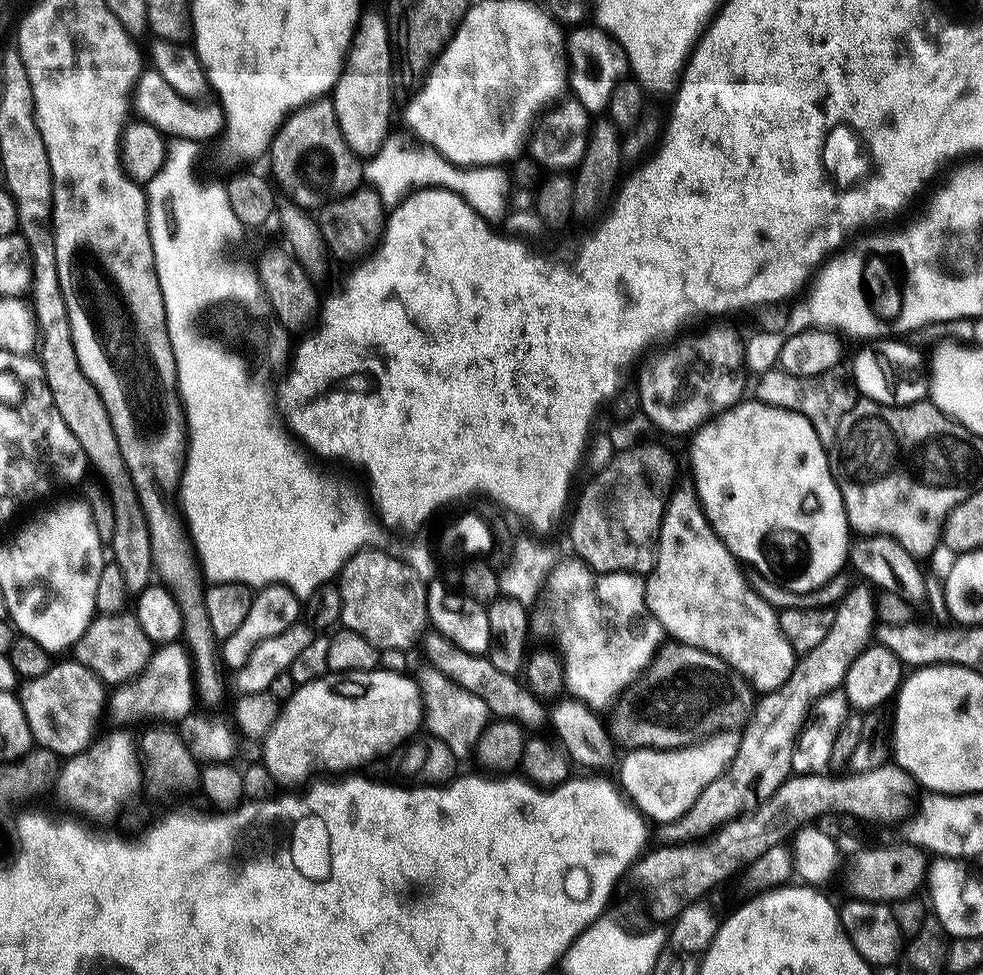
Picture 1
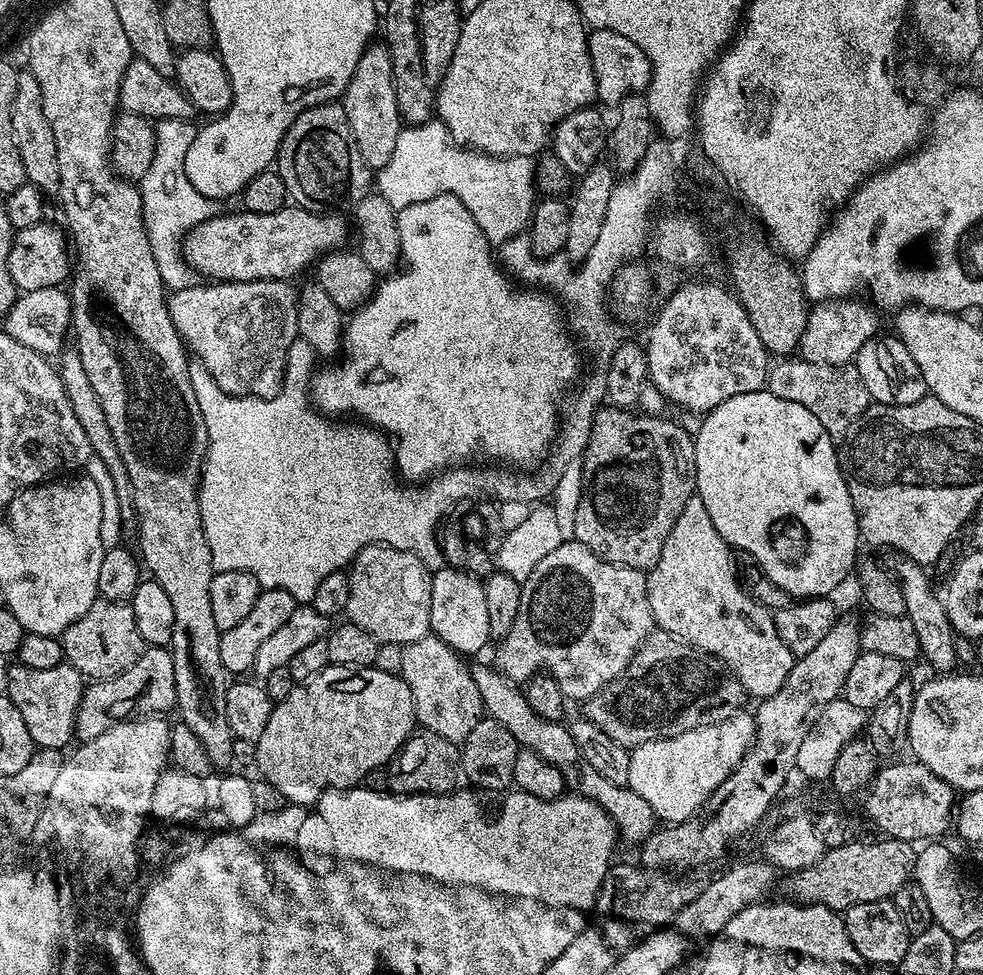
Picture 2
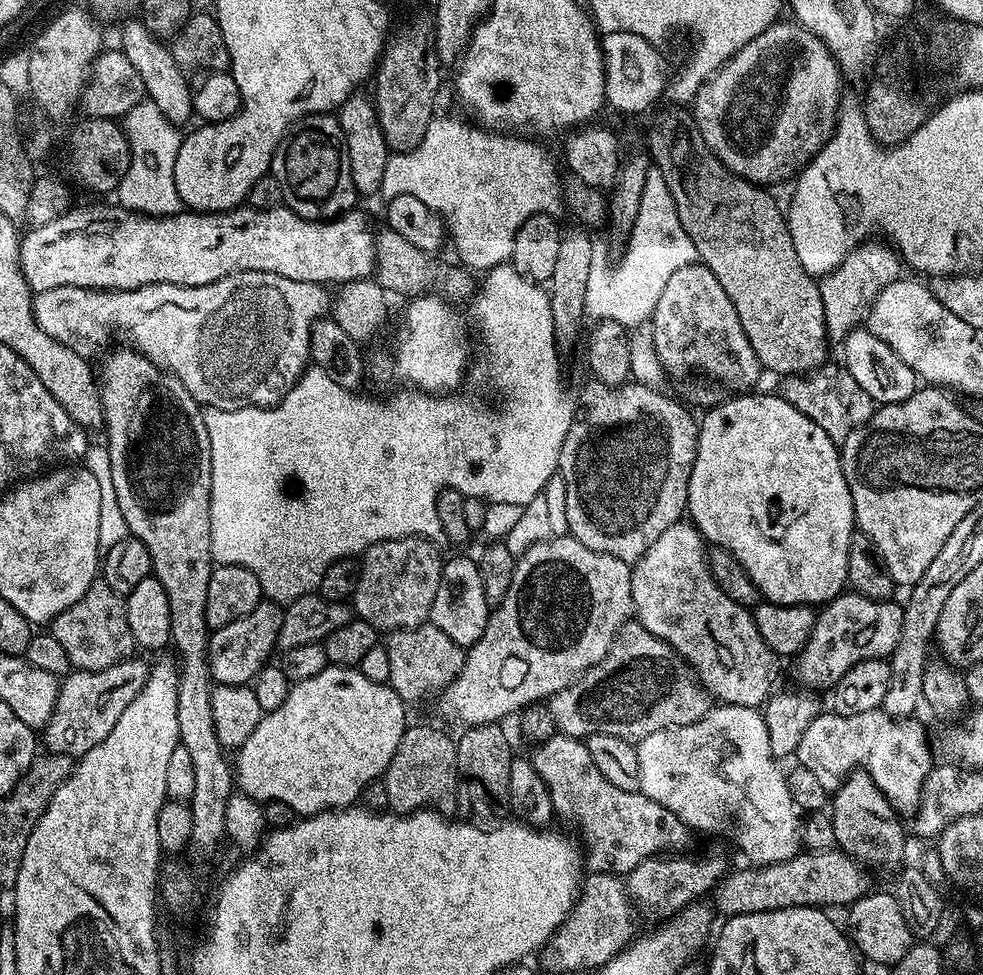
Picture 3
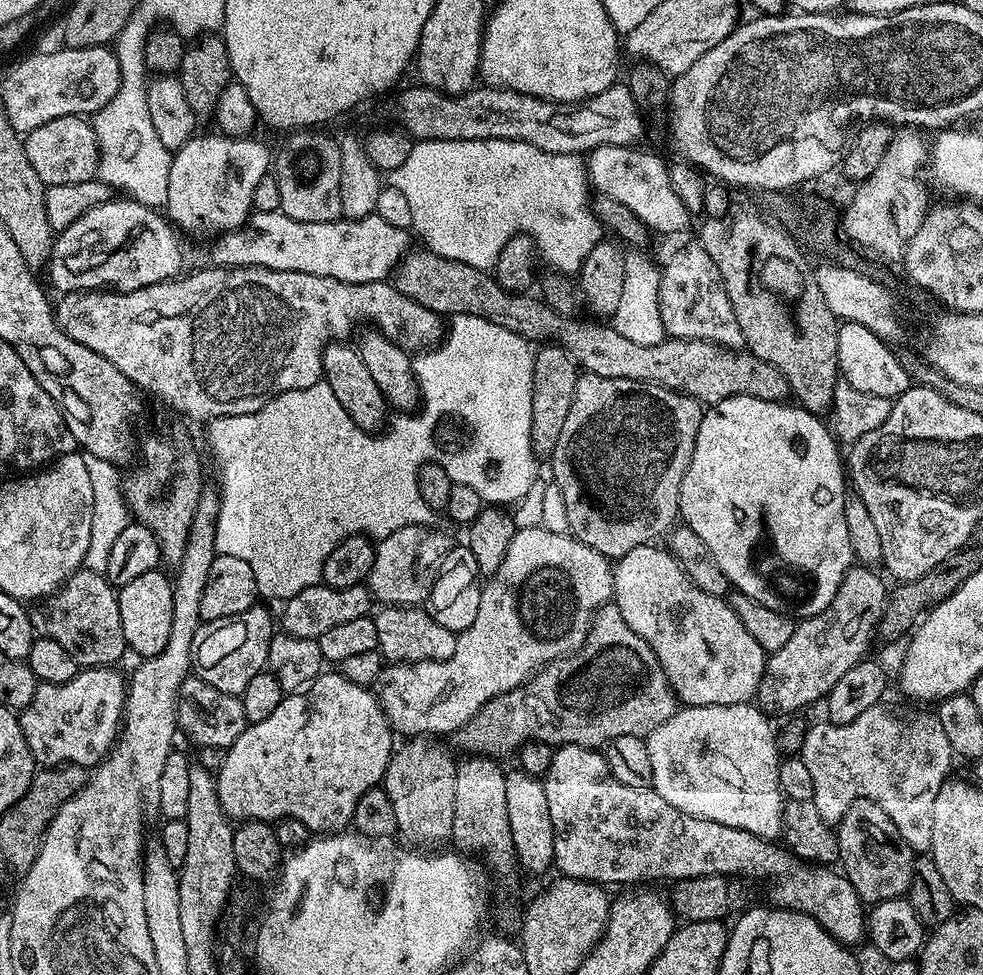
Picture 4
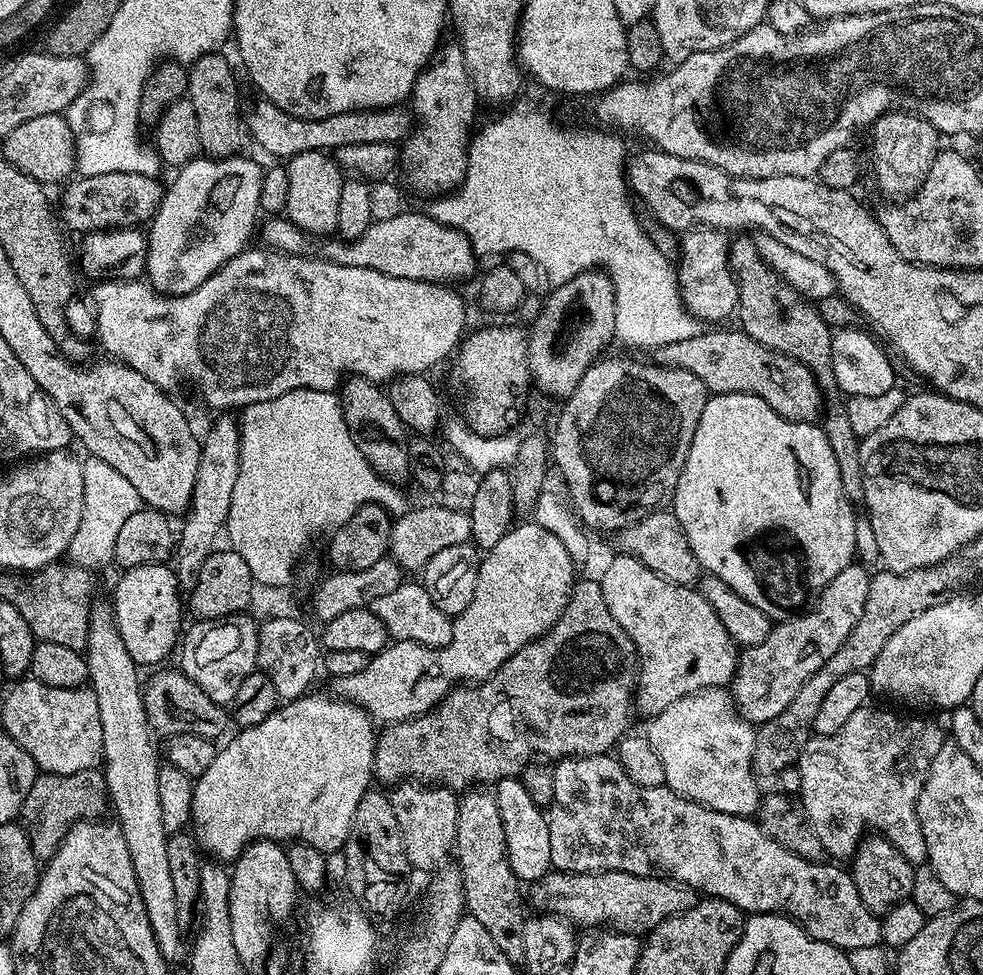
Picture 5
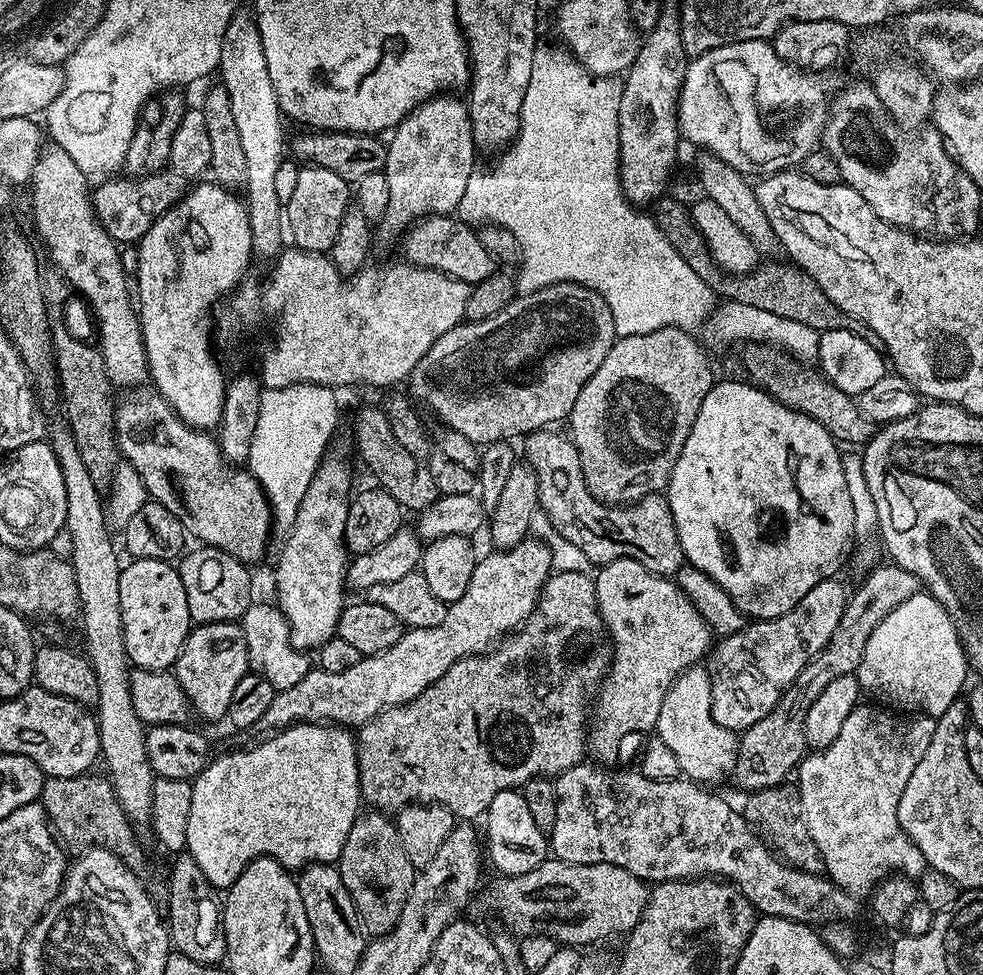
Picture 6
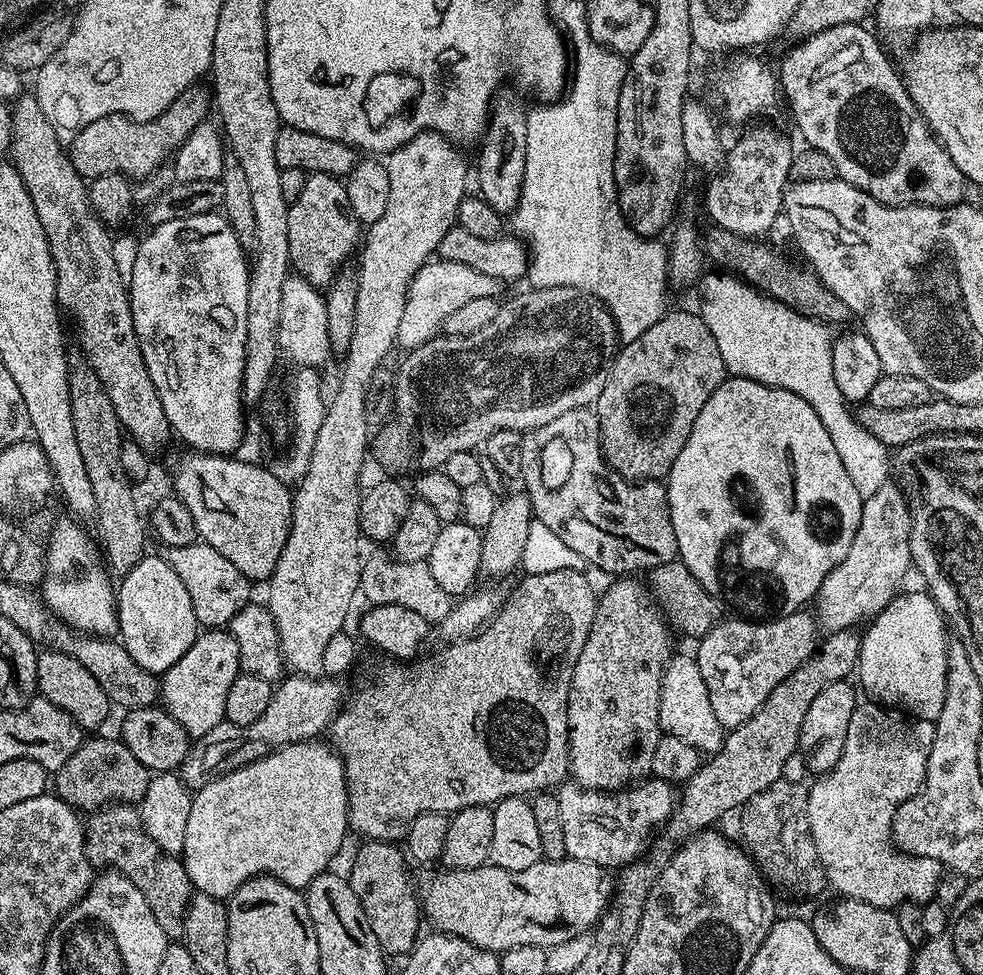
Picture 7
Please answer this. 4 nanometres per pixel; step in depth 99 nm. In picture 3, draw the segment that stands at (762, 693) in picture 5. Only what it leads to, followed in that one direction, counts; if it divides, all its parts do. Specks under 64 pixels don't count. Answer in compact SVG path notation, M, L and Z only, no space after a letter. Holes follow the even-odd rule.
M845 590L819 609L806 646L794 658L796 676L808 690L831 689L858 662L882 660L892 655L902 633L903 607L887 600L871 600Z

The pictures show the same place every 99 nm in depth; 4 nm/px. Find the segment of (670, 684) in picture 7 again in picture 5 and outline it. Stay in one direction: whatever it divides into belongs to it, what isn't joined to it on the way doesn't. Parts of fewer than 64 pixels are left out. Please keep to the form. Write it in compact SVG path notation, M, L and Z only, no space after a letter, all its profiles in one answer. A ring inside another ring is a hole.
M706 688L693 696L678 698L678 702L670 702L666 710L651 717L647 723L646 735L658 758L662 758L664 784L667 788L674 790L679 796L685 796L687 800L693 800L722 814L749 818L757 815L762 791L760 792L759 786L756 785L758 777L752 771L752 759L758 732L747 720L738 718L738 713L724 688Z

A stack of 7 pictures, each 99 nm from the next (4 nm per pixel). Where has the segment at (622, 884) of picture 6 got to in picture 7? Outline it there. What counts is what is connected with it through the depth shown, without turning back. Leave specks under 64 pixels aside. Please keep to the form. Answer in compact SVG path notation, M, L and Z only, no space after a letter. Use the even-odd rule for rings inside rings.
M565 858L563 860L546 860L542 859L534 862L534 866L526 866L526 870L506 870L500 868L498 865L491 862L478 866L477 868L450 868L447 870L440 870L440 873L429 882L422 892L422 912L428 920L432 923L431 927L438 932L445 932L451 936L462 938L466 942L470 942L474 946L478 946L487 952L494 952L503 954L514 950L514 946L538 946L542 949L553 948L558 946L558 942L570 942L574 938L578 938L583 932L592 932L596 924L600 921L600 917L604 915L608 905L612 903L614 895L614 880L610 875L609 869L598 866L594 862L582 862L581 860L574 860Z

